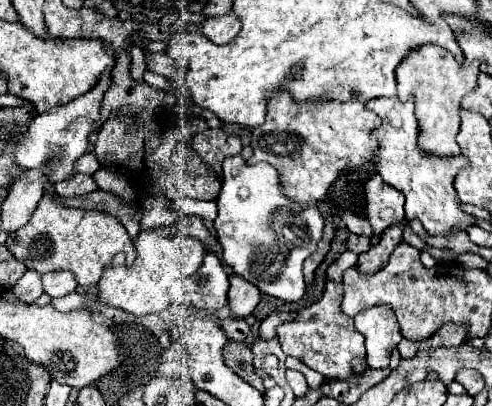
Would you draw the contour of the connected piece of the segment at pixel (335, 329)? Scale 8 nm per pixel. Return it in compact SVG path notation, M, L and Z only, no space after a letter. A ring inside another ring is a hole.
M343 252L329 268L327 268L327 282L323 296L313 302L311 306L299 310L295 314L295 320L289 320L287 324L281 324L277 328L279 344L281 350L287 356L293 356L301 360L305 366L311 370L323 374L327 380L347 380L353 370L351 370L351 360L361 358L365 360L365 338L359 334L353 326L353 318L345 316L339 308L341 304L341 294L343 294L343 272L351 268L357 262L355 252Z

